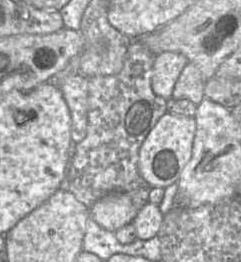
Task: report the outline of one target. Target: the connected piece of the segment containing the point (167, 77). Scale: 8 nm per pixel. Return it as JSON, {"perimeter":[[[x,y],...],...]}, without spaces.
{"perimeter":[[[163,52],[156,55],[151,76],[153,92],[168,100],[172,98],[174,86],[188,64],[185,55],[177,52]]]}

